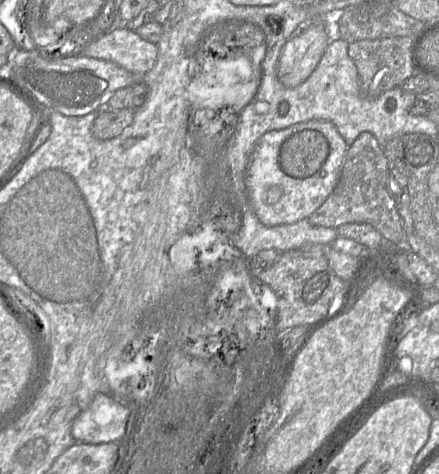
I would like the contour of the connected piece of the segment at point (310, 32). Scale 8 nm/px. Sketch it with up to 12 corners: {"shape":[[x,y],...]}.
{"shape":[[323,22],[302,26],[277,64],[286,88],[304,82],[330,37]]}

